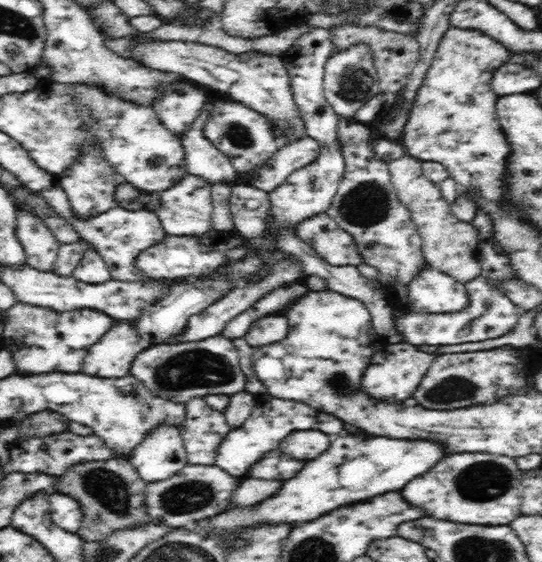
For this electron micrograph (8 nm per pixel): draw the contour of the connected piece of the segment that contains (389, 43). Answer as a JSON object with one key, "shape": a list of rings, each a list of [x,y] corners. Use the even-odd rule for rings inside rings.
{"shape":[[[357,24],[335,26],[329,30],[330,40],[335,50],[345,49],[357,43],[366,43],[369,46],[378,73],[380,93],[394,96],[406,86],[408,77],[411,76],[420,56],[420,45],[415,36],[411,34],[405,34],[403,37],[395,36],[395,33],[381,30],[377,26],[357,26]]]}

